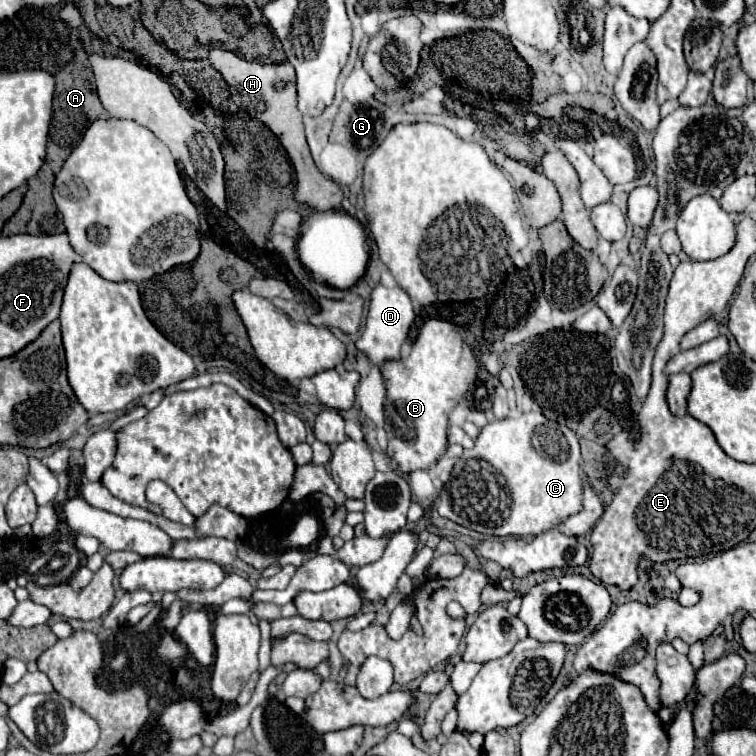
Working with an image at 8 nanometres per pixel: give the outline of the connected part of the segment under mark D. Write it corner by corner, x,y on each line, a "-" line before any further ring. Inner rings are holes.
379,284
371,294
371,306
369,306
365,330
363,330
361,338
355,342
355,346
377,368
381,368
389,360
399,360
401,346
407,340
407,334
409,334
413,320
415,320
415,312
411,308
411,298
405,294
405,290
401,290
399,286
385,288

